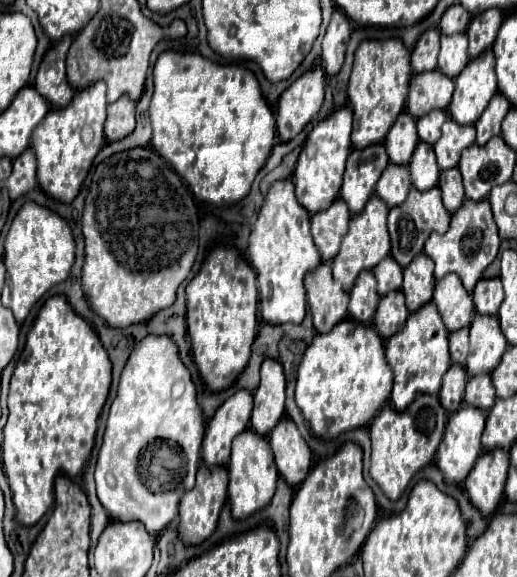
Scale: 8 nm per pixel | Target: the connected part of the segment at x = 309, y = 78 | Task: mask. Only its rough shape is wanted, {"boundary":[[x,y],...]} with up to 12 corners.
{"boundary":[[325,74],[299,76],[279,98],[277,134],[295,138],[321,110]]}

